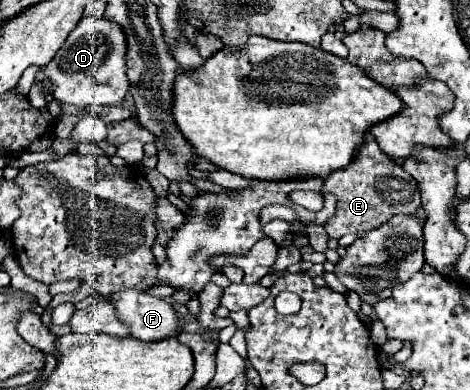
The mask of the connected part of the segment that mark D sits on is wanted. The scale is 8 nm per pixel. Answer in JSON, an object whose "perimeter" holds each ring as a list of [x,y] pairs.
{"perimeter":[[[83,17],[51,63],[43,67],[45,77],[55,85],[53,97],[61,103],[71,103],[83,109],[89,105],[121,103],[129,89],[129,79],[125,75],[125,51],[125,35],[119,25],[107,19]]]}

